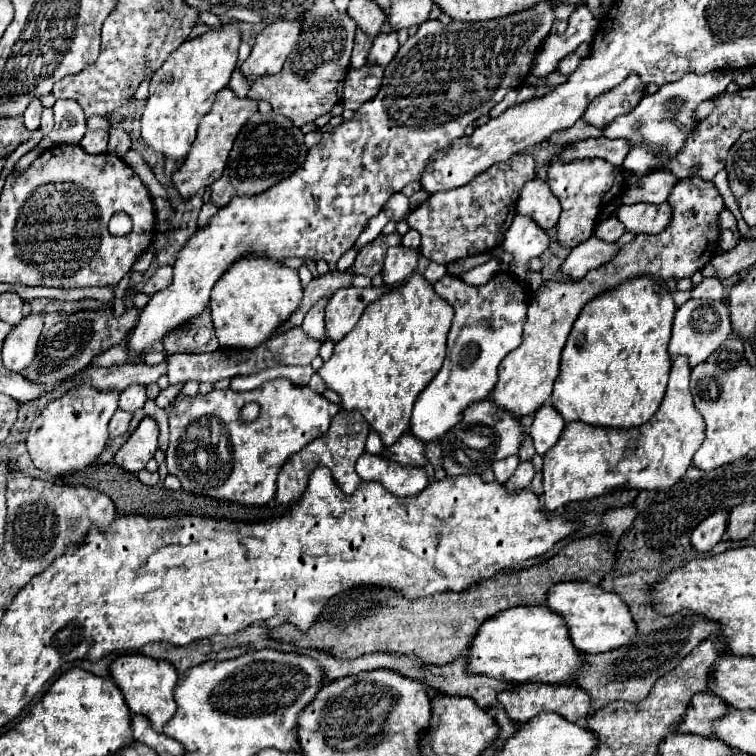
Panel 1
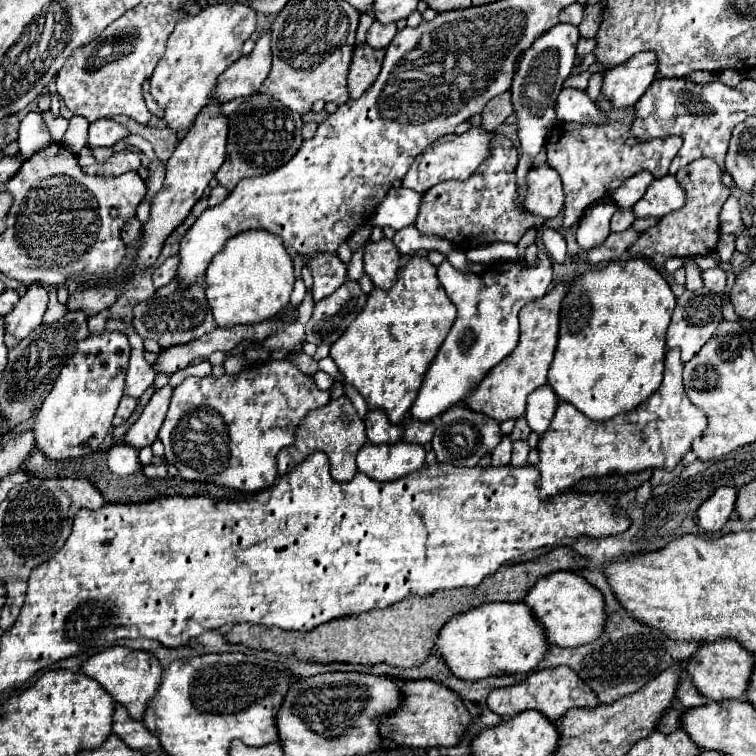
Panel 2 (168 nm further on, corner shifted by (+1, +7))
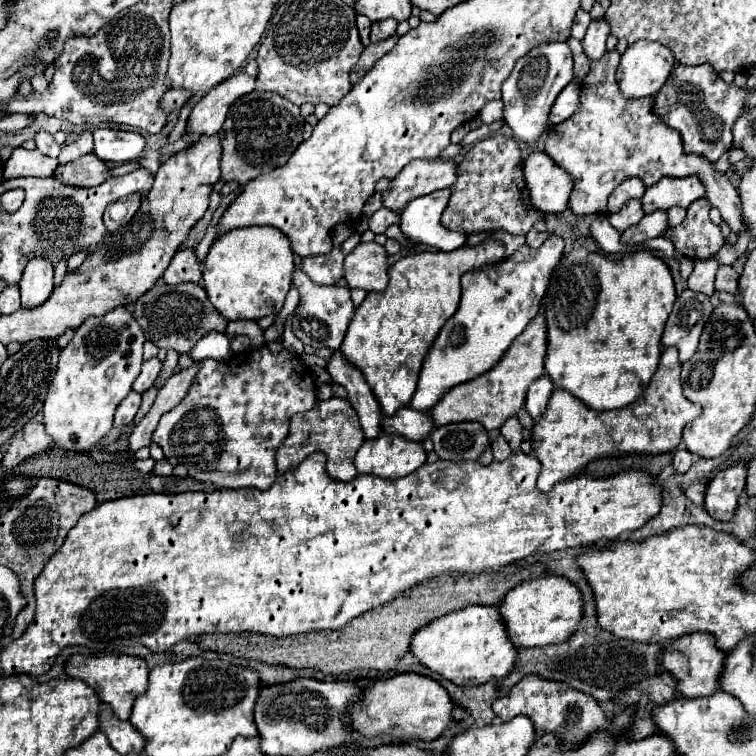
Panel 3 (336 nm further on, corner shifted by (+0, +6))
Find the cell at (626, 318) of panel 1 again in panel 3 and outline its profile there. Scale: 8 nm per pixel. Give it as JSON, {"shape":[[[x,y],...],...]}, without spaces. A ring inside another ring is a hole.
{"shape":[[[574,247],[562,255],[556,267],[556,279],[548,285],[542,299],[542,313],[546,317],[548,351],[544,367],[556,387],[568,389],[574,397],[586,403],[590,409],[608,411],[630,405],[644,393],[650,383],[658,359],[660,339],[666,319],[676,301],[674,281],[668,265],[650,251],[636,251],[622,259],[608,259],[600,253],[588,253],[588,247]]]}

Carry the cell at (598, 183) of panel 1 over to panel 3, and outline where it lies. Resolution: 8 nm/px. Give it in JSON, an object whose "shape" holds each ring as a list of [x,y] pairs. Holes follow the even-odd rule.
{"shape":[[[606,51],[602,59],[590,63],[586,79],[580,83],[580,107],[564,123],[548,129],[546,153],[574,177],[574,191],[570,195],[570,207],[576,215],[586,213],[606,214],[610,193],[624,179],[640,177],[646,187],[654,185],[662,177],[688,177],[696,175],[706,185],[708,201],[716,207],[722,219],[734,233],[744,233],[740,197],[730,179],[724,173],[714,171],[714,165],[692,153],[684,153],[680,133],[662,123],[660,115],[652,109],[652,97],[628,99],[620,93],[616,81],[616,69],[620,53]]]}

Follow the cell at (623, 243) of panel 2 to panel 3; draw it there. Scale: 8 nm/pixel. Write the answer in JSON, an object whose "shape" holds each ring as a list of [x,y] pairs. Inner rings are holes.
{"shape":[[[654,211],[650,215],[644,215],[644,219],[638,225],[628,227],[622,233],[620,241],[628,243],[628,245],[638,245],[638,243],[644,243],[654,237],[664,237],[668,229],[670,229],[670,225],[668,225],[666,211]]]}

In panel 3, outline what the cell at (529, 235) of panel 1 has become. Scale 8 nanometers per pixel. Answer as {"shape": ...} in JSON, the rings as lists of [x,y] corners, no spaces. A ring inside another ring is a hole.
{"shape":[[[554,41],[532,49],[528,55],[516,61],[516,67],[502,83],[504,121],[510,125],[514,135],[524,143],[536,141],[536,137],[548,129],[548,113],[558,93],[572,83],[572,51],[566,41]]]}

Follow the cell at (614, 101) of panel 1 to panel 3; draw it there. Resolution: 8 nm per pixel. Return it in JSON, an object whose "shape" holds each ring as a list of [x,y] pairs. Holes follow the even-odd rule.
{"shape":[[[640,41],[628,45],[622,55],[616,79],[626,97],[650,97],[660,91],[674,69],[674,55],[656,41]]]}

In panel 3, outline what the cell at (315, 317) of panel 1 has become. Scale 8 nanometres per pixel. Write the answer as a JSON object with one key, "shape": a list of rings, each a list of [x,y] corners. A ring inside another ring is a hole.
{"shape":[[[352,233],[340,247],[334,247],[328,255],[302,259],[300,269],[318,285],[334,285],[342,279],[342,265],[346,255],[360,243],[360,235]]]}

